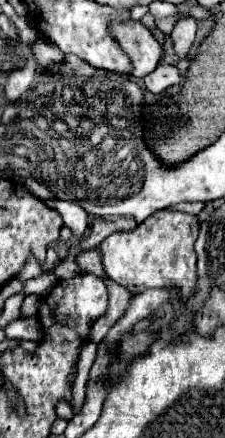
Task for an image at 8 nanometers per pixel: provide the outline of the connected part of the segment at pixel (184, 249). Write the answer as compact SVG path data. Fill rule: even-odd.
M162 208L162 212L154 212L154 216L148 216L146 222L138 224L134 230L114 232L98 248L102 252L106 274L130 294L140 294L150 288L176 288L180 292L180 302L186 304L186 300L190 300L198 290L194 252L196 238L196 216Z

